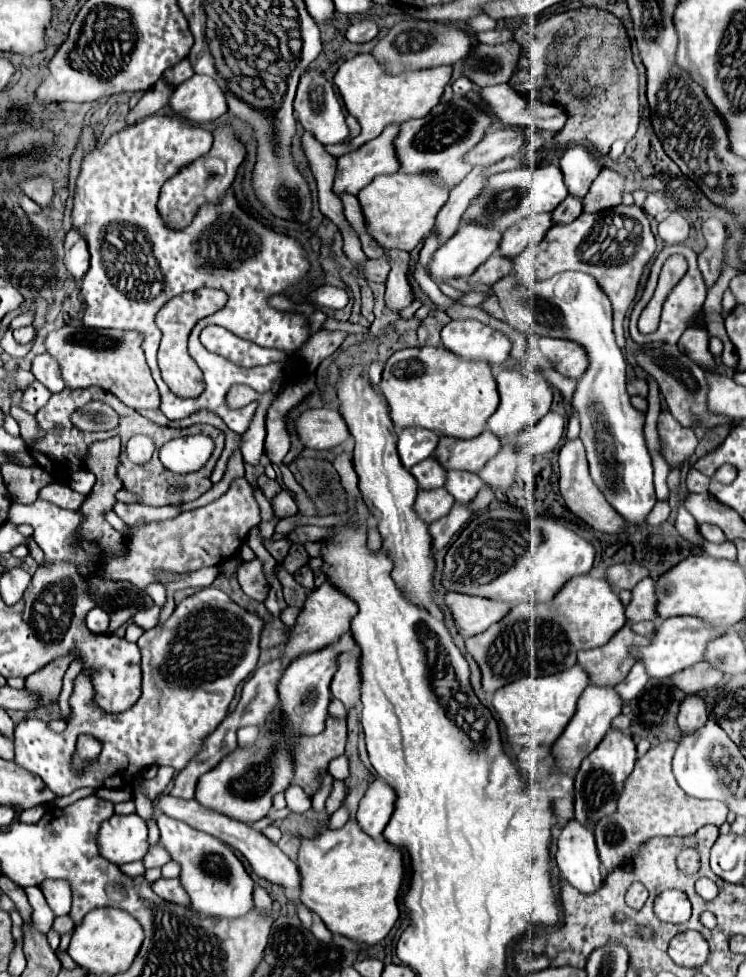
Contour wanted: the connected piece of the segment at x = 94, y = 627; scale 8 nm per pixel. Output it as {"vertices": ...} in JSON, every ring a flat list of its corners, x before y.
{"vertices":[[94,607,94,609,88,613,88,617,86,617,88,629,90,629,92,633,96,633,96,635,106,635,106,633,108,633,108,623,110,623,108,613,102,611,102,609,98,609,98,607]]}

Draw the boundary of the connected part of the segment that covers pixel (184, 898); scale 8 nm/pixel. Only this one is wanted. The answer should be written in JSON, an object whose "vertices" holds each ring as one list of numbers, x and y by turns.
{"vertices":[[158,879,156,883,152,883,152,891,158,895,158,897,162,897,162,899,166,899,168,903,178,903,178,905,182,905,182,907,188,907,188,895,186,895,186,891,182,889,182,885,180,885,180,879]]}

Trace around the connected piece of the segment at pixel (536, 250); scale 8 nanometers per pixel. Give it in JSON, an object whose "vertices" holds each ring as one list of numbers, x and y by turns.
{"vertices":[[616,205,616,207,610,207,606,211,582,213,578,219,574,219,568,225,554,225,546,233,546,237,540,241,540,245,530,245,530,247,526,247,526,251,522,251,520,255,514,257,512,273,520,277,518,285,522,285,522,279,524,279,524,283,534,285,534,281,548,279,548,277,552,277,556,273,562,273,562,271,584,271,584,273,592,275,596,279,596,283,602,287,602,291,608,295,610,303,612,303,616,343,618,343,618,347,625,347,626,336,622,325,624,325,626,313,628,313,628,309,630,309,630,305,632,305,632,301,636,297,644,267,646,267,646,263,652,261,654,253,656,253,656,239,654,239,652,231,650,231,650,221,648,221,646,213,640,207]]}

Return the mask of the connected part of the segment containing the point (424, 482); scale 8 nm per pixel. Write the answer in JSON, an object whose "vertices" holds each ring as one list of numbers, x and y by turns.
{"vertices":[[434,457,414,465,410,473,418,479,420,489,436,489,446,485,446,469]]}

